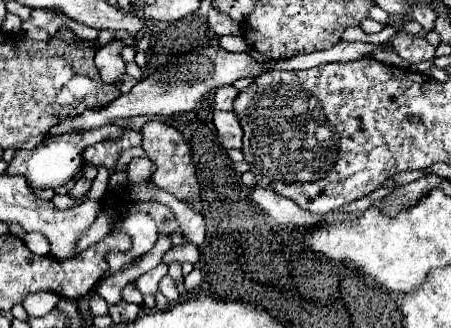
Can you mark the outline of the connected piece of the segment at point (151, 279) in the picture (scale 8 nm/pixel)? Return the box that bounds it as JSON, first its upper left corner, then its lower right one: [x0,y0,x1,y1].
[138,262,168,294]

